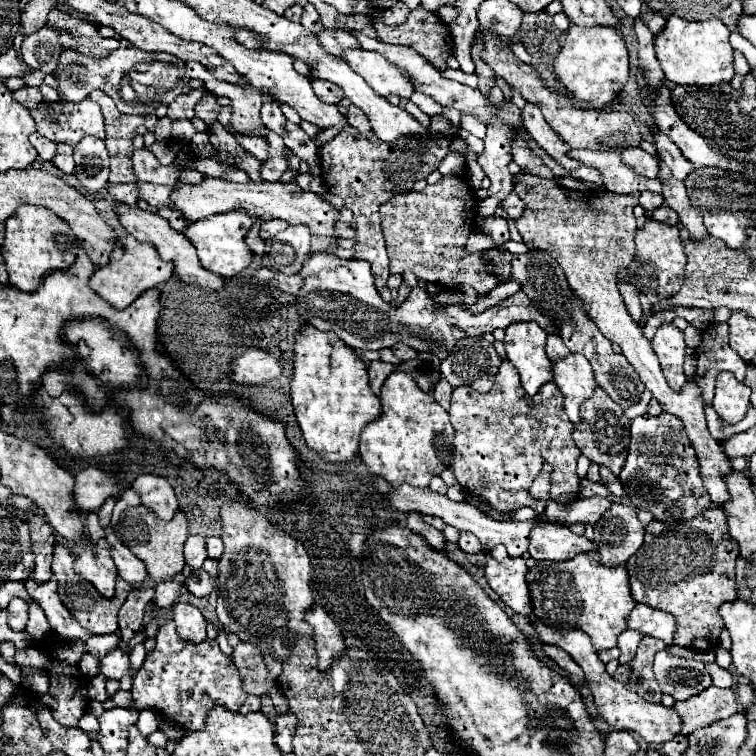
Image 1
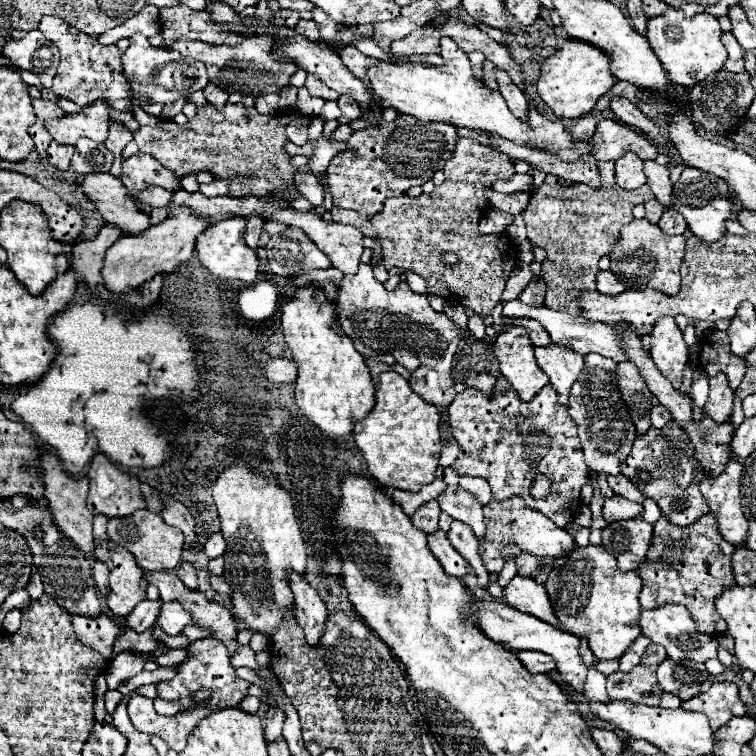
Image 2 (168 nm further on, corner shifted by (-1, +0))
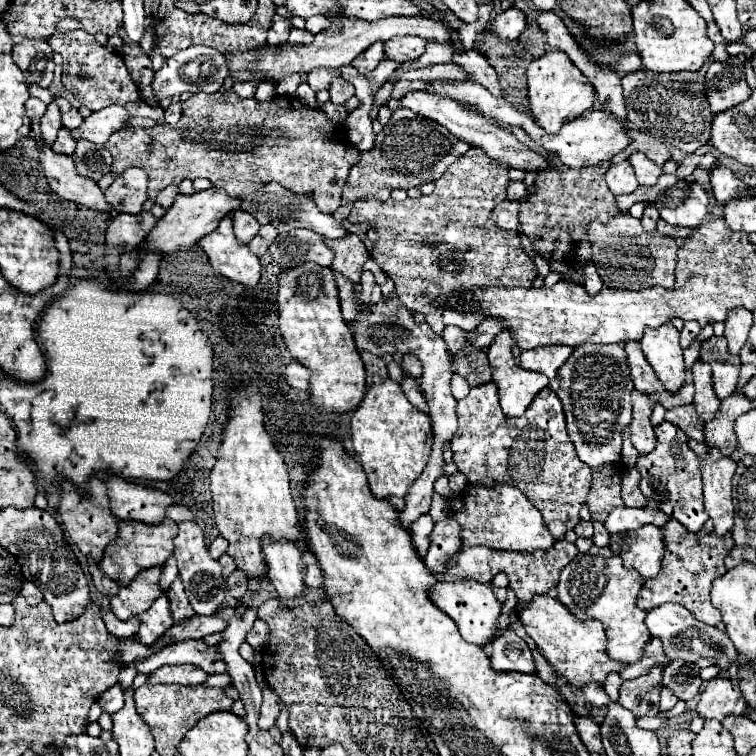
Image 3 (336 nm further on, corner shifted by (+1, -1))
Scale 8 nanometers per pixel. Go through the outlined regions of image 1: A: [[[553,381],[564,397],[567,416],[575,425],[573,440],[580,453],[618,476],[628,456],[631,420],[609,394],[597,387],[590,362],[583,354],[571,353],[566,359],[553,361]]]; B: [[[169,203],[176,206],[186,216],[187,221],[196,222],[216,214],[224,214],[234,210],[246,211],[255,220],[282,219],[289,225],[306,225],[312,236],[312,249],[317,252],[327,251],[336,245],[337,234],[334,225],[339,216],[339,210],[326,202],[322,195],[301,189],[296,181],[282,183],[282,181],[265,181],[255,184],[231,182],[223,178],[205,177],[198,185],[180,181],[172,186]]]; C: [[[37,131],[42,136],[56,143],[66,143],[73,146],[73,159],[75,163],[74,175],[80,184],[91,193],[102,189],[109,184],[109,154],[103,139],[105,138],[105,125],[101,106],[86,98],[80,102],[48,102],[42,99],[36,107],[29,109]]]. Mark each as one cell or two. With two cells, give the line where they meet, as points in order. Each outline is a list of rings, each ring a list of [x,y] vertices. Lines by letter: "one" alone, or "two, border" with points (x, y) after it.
A: two, border (597, 387), (581, 405), (581, 419), (576, 425)
B: one
C: two, border (102, 139), (88, 134), (73, 146)

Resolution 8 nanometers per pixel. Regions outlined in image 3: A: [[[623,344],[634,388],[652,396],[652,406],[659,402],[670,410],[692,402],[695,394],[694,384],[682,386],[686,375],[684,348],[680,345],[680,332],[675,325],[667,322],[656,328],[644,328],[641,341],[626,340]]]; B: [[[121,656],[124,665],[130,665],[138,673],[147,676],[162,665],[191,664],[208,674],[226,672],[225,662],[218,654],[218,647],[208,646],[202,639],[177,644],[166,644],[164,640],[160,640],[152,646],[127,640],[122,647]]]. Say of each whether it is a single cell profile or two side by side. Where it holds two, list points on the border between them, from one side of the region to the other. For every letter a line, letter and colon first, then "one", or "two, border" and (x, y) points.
A: two, border (639, 341), (640, 349), (658, 380), (671, 392), (677, 392), (682, 386)
B: two, border (166, 645), (151, 652), (146, 657), (137, 657), (129, 664)

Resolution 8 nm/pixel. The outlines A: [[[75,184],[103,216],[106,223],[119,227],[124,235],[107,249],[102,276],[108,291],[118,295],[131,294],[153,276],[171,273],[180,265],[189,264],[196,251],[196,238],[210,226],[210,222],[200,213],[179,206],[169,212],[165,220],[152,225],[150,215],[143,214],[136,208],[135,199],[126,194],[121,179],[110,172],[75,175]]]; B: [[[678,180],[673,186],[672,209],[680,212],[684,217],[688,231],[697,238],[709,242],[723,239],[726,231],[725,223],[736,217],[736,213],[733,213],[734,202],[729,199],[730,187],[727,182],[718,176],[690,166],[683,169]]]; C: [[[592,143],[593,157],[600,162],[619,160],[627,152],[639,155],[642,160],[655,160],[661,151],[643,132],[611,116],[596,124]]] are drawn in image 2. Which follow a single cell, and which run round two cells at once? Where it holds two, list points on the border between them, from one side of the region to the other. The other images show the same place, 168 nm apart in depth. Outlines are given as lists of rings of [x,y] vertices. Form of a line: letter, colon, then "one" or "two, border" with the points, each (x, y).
A: two, border (152, 225), (146, 227), (138, 234), (124, 235)
B: one
C: one

